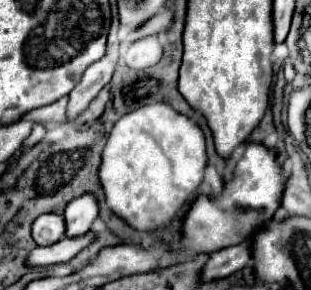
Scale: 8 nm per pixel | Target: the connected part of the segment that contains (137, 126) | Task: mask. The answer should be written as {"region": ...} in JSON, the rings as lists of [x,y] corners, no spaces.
{"region":[[[154,102],[132,110],[114,124],[102,152],[100,182],[104,186],[106,202],[114,214],[118,214],[136,230],[154,230],[160,226],[168,226],[178,210],[194,196],[196,188],[204,178],[204,166],[206,140],[202,128],[192,118],[172,110],[166,102]]]}

